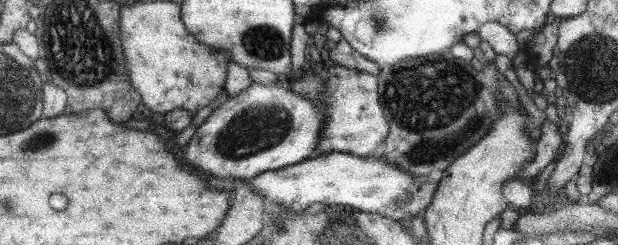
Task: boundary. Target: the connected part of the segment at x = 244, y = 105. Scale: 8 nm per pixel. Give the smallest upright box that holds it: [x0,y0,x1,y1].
[182,81,323,184]

